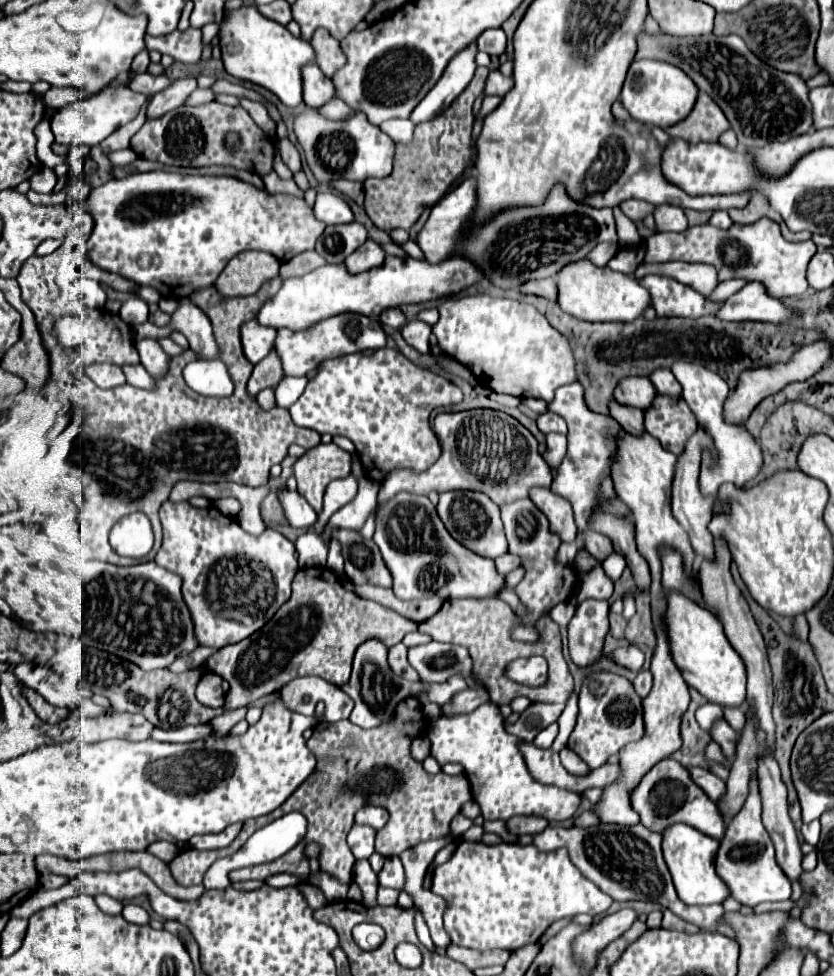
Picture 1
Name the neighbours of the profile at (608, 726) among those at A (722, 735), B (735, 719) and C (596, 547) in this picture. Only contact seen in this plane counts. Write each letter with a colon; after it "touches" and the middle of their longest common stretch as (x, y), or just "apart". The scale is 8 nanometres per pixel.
A: apart
B: apart
C: apart

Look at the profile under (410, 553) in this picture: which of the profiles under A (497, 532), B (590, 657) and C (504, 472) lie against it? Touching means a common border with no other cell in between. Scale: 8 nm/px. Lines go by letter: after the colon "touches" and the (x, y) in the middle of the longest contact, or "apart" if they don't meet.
A: touches (456, 540)
B: apart
C: touches (403, 491)

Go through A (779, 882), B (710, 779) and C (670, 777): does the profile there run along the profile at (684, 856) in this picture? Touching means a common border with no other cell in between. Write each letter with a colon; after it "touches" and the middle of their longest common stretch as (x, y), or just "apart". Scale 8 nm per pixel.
A: touches (717, 873)
B: apart
C: touches (693, 828)

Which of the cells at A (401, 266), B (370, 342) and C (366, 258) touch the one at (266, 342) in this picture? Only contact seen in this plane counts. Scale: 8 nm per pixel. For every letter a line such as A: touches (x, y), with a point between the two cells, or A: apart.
A: touches (265, 326)
B: touches (275, 337)
C: apart

